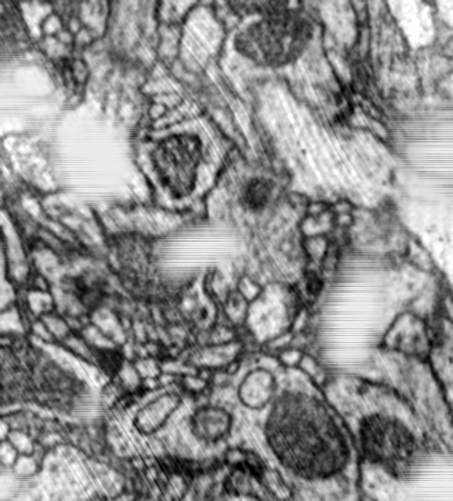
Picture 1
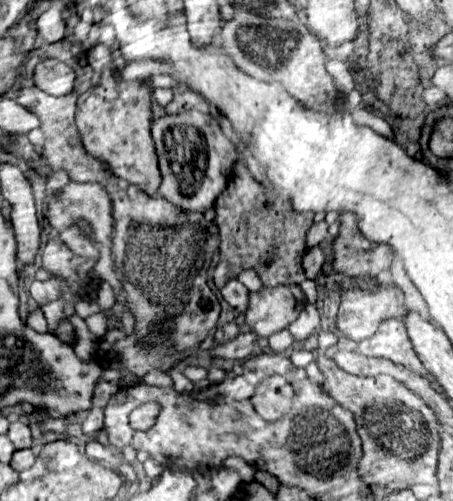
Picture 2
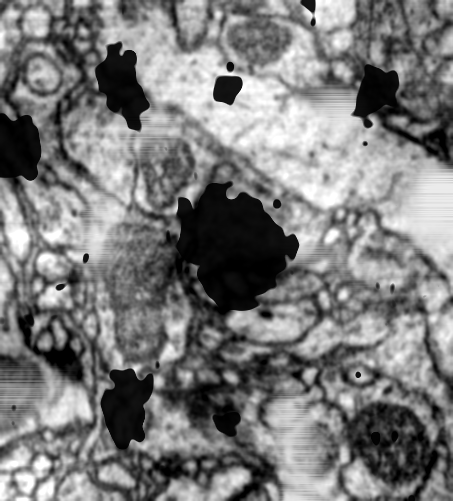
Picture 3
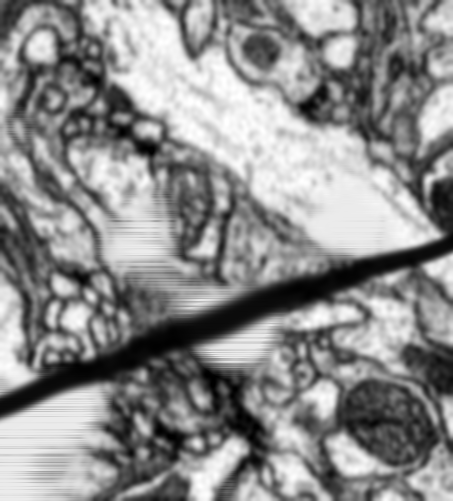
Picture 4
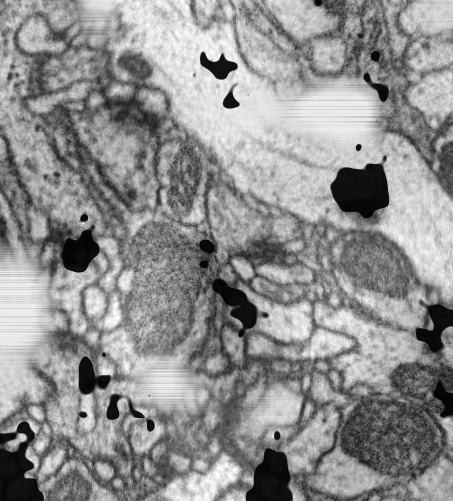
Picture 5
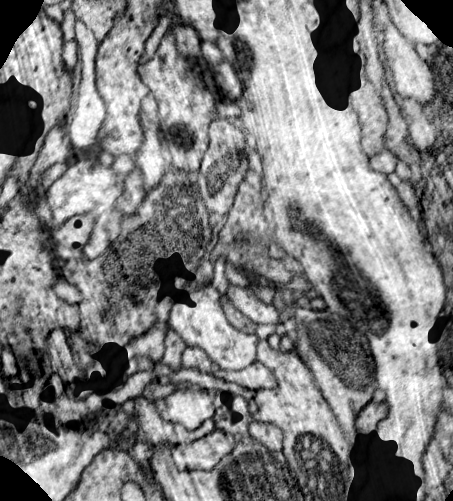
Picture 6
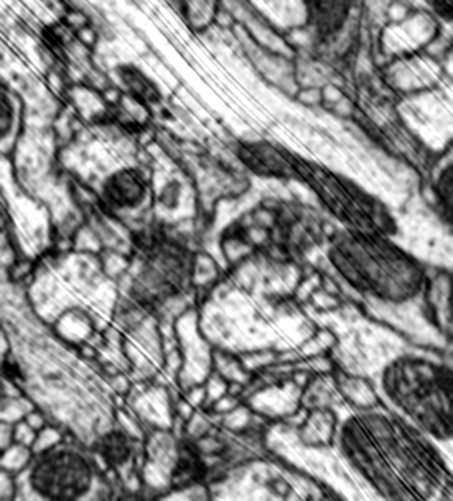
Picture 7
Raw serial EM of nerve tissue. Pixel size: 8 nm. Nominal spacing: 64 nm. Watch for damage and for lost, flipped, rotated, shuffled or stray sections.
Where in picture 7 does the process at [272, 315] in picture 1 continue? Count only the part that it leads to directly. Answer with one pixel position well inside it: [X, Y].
[257, 312]

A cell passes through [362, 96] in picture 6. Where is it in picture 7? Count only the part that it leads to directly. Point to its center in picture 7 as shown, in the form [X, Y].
[277, 71]

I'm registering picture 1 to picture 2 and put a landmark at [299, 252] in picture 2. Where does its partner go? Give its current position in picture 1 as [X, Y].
[292, 248]

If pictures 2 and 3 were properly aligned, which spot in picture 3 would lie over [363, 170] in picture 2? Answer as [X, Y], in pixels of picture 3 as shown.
[382, 165]

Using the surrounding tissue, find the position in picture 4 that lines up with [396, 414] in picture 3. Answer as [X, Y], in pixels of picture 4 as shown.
[392, 393]

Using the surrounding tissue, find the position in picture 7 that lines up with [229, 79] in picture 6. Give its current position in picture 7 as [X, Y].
[140, 108]

